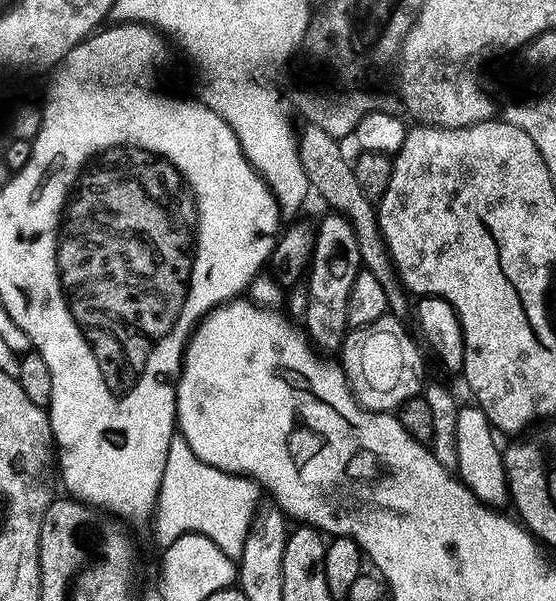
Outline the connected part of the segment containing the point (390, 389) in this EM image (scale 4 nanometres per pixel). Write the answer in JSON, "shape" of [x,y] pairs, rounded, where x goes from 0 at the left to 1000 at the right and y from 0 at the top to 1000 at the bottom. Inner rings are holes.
{"shape":[[[703,522],[682,526],[656,546],[626,551],[608,581],[608,599],[626,644],[633,647],[633,661],[662,686],[710,687],[732,666],[757,657],[764,644],[764,587],[737,546],[734,554],[730,539],[725,531]]]}

